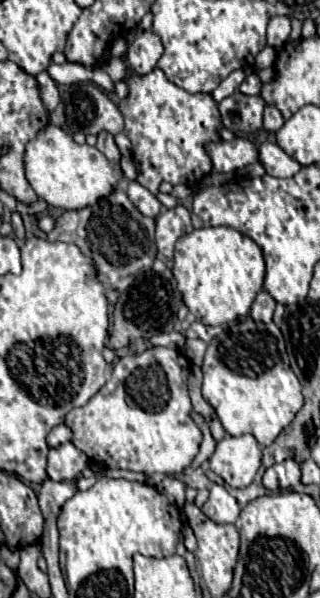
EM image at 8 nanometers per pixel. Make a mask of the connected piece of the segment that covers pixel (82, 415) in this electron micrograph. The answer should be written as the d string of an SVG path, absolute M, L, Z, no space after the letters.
M149 347L139 355L121 357L113 367L111 379L101 387L101 391L91 397L87 405L67 413L65 425L73 431L73 445L101 467L117 465L119 469L139 471L145 475L181 475L199 453L203 439L199 425L191 417L193 405L187 391L189 367L189 359L183 355L183 351L167 347Z

